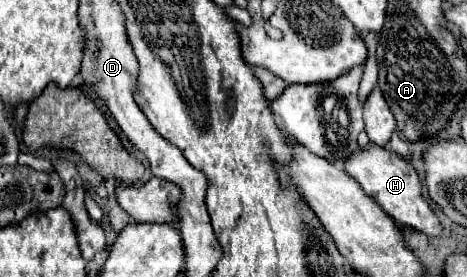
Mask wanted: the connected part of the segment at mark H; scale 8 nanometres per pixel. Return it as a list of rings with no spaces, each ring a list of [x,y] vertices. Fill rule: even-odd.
[[[368,145],[366,151],[356,151],[354,155],[350,155],[346,159],[346,171],[400,225],[422,231],[430,237],[436,237],[442,233],[442,223],[440,223],[438,215],[434,213],[434,209],[430,207],[430,203],[424,199],[422,181],[408,159],[400,157],[398,153],[394,153],[390,149],[380,149],[378,145]]]

